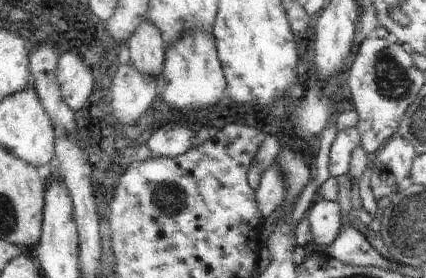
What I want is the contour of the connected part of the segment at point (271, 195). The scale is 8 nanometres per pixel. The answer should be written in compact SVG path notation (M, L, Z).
M276 159L275 163L263 173L256 189L257 202L264 217L270 217L274 211L282 207L287 192L287 184L283 179L283 172Z

